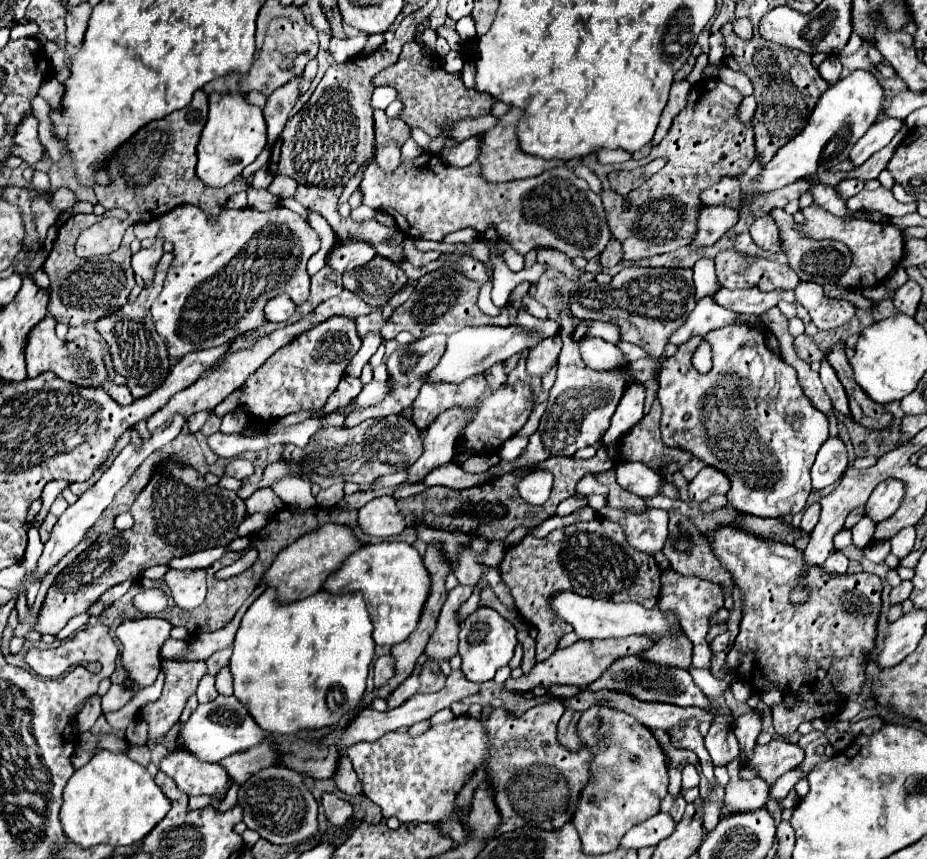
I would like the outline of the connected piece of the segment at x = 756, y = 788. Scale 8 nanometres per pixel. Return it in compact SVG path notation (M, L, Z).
M736 758L726 766L730 780L725 786L723 814L731 814L731 810L747 812L747 810L763 808L769 798L769 784L761 776L755 776L751 780L739 780L736 767L740 767L740 763L740 758Z

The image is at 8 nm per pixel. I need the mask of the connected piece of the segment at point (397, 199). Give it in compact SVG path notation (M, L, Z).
M427 152L415 160L403 160L393 174L385 174L377 162L371 162L363 172L359 192L365 206L393 216L395 224L411 238L441 240L445 234L467 226L483 232L495 224L499 236L505 236L519 254L545 246L557 248L571 258L583 256L587 260L599 256L611 240L599 194L577 178L571 166L559 166L535 178L497 184L483 178L479 162L453 168Z

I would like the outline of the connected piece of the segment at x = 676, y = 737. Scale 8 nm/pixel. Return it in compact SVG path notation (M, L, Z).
M689 720L687 728L673 728L673 730L669 730L669 734L679 748L691 748L699 756L699 762L703 766L703 774L709 780L709 790L713 790L717 786L717 778L713 774L713 762L711 762L711 756L705 748L703 736L697 730L697 722Z

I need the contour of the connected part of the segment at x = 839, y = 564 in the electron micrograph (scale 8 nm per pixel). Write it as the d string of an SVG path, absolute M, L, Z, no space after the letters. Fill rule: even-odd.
M833 552L825 564L823 564L823 570L827 572L835 572L835 574L845 574L847 572L847 556L843 552Z

